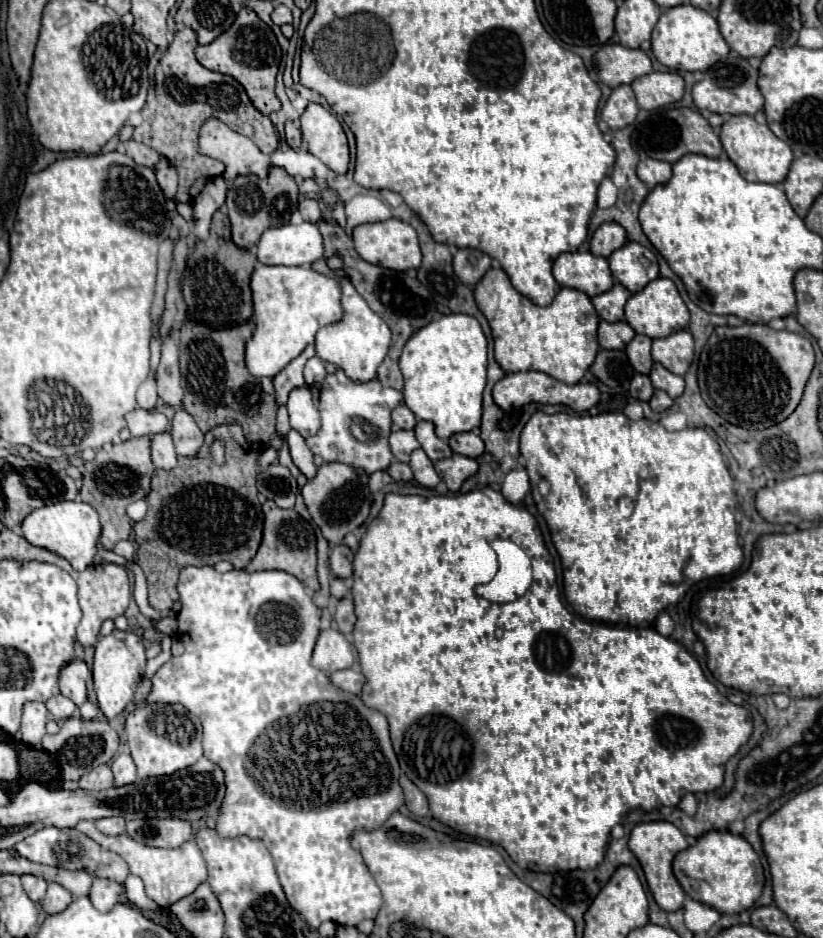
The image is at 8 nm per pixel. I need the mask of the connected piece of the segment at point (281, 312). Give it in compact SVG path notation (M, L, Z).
M257 265L251 275L255 331L245 347L247 369L255 377L273 379L291 359L315 341L319 327L341 317L341 293L335 277L305 267Z

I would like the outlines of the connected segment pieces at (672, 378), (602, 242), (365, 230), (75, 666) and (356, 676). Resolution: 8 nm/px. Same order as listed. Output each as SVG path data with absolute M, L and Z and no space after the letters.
M659 363L653 365L649 377L651 377L655 389L663 389L663 391L669 393L673 399L679 397L679 395L683 393L683 389L685 389L683 377L679 377L679 375L675 375L675 373L671 373L671 371L667 371L667 369L665 369L663 365L659 365Z
M603 223L591 239L591 253L599 257L609 257L615 249L623 247L627 241L627 233L623 233L621 225L615 223Z
M387 219L387 221L377 221L377 223L363 223L353 229L353 243L355 251L365 259L371 261L373 265L383 265L387 269L417 269L421 261L421 249L417 241L415 229L401 221L401 219Z
M75 659L71 665L63 667L63 673L59 677L61 695L71 699L77 707L81 707L87 701L87 689L85 689L87 675L89 675L87 665L81 659Z
M341 669L341 671L333 671L331 673L331 683L337 685L339 689L343 689L343 691L359 695L361 689L363 689L365 677L357 669Z

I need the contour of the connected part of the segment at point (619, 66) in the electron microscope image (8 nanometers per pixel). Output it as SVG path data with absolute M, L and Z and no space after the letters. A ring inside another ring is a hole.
M605 43L595 53L595 65L599 79L611 89L623 83L631 83L641 75L653 71L651 59L641 49L627 49L617 43Z

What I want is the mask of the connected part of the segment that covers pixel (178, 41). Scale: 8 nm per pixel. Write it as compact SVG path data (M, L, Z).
M185 27L175 33L173 43L167 47L155 69L155 105L143 113L143 123L135 129L133 135L133 139L163 153L171 165L175 165L179 173L179 189L175 199L181 203L191 203L211 177L219 177L219 173L223 173L223 165L219 165L219 161L211 161L197 151L199 125L203 125L207 117L219 117L233 131L247 135L263 153L273 153L279 147L277 131L271 119L255 109L243 85L229 75L205 69L195 59L195 47L197 35L193 29Z

